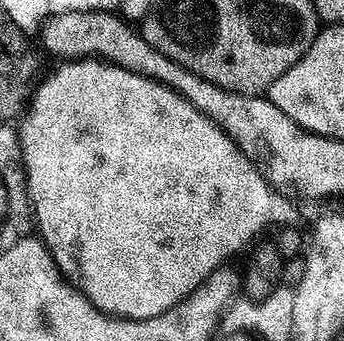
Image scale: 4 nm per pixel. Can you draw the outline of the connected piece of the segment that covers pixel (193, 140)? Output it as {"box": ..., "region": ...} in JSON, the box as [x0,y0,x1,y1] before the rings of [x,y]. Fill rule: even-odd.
{"box":[17,60,298,318],"region":[[[66,60],[61,63],[62,66],[51,72],[50,75],[43,77],[37,83],[36,89],[24,111],[21,115],[20,123],[17,127],[18,139],[20,140],[20,148],[22,149],[22,163],[26,169],[26,183],[28,184],[28,192],[30,193],[30,202],[34,206],[34,221],[36,223],[37,233],[43,242],[50,249],[50,255],[56,260],[56,264],[60,268],[62,275],[66,277],[66,281],[78,287],[86,299],[90,301],[97,310],[103,310],[106,314],[113,314],[116,318],[151,318],[152,316],[160,316],[160,312],[168,312],[168,308],[172,308],[176,304],[180,304],[180,300],[184,300],[190,293],[196,289],[199,284],[210,275],[219,266],[225,265],[233,256],[238,253],[252,238],[256,237],[265,226],[277,227],[279,224],[290,224],[295,221],[298,210],[293,206],[291,199],[287,195],[277,191],[269,182],[266,181],[261,170],[255,166],[254,161],[248,156],[244,156],[244,152],[240,152],[238,145],[226,135],[226,131],[221,130],[216,123],[208,116],[204,116],[197,110],[191,102],[181,98],[178,93],[169,86],[162,85],[161,82],[154,82],[151,78],[140,76],[136,72],[128,72],[121,70],[119,66],[111,66],[110,63],[101,60]]]}

